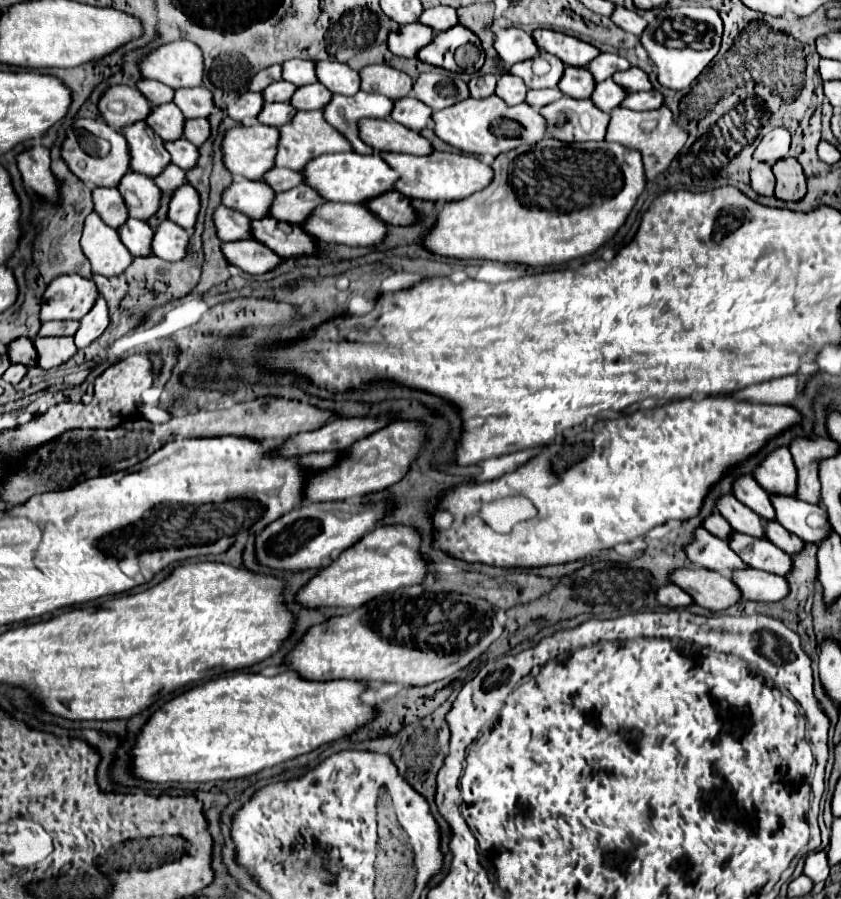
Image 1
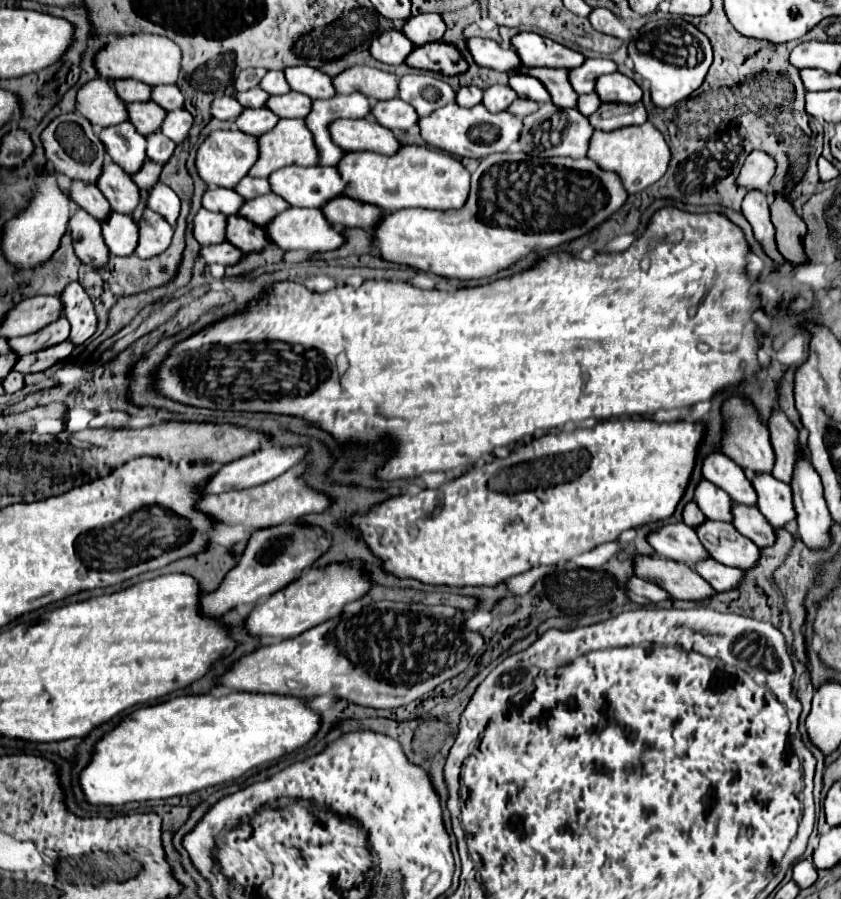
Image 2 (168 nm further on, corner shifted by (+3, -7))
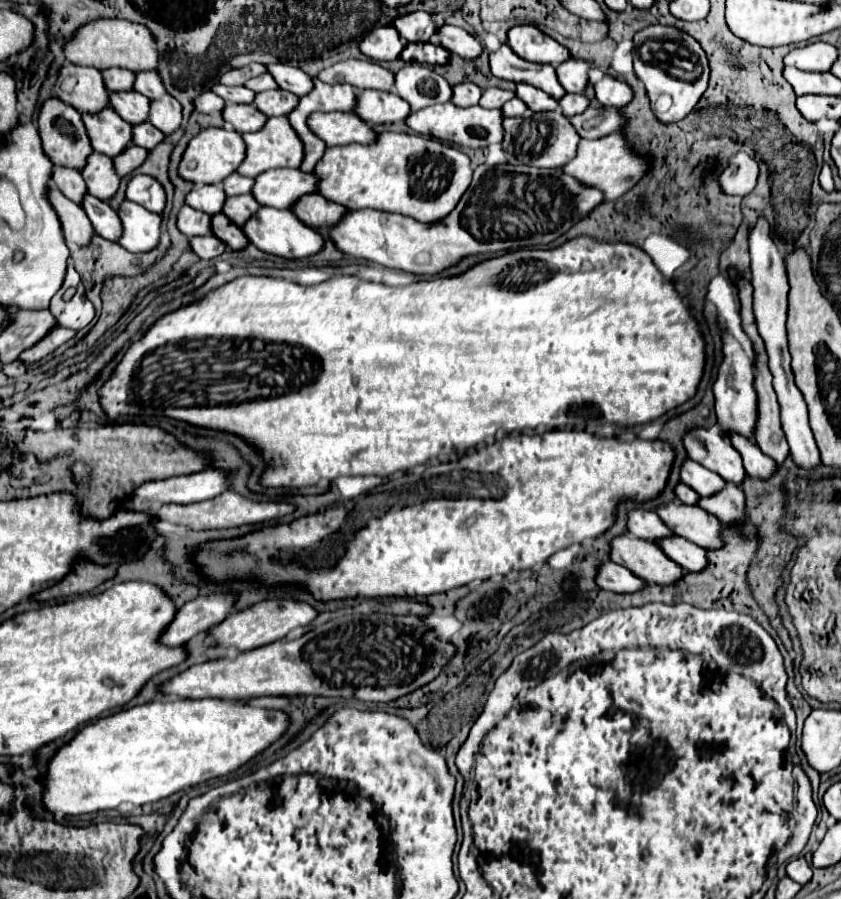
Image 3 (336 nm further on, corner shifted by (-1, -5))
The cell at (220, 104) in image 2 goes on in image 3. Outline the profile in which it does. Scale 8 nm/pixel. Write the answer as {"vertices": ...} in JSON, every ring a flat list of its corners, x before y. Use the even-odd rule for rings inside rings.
{"vertices":[[202,92,194,98,194,110,204,112,204,114,212,114,212,112,222,112,224,108,224,100,220,100,220,96,216,96,214,92]]}

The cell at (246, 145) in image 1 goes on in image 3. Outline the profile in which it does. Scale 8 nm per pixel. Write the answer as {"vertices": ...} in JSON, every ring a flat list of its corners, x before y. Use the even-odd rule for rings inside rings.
{"vertices":[[206,128,198,132,186,146,182,160,178,164,180,178,202,186,202,184,220,184,226,176,236,172,244,160,244,140,236,130,230,128]]}

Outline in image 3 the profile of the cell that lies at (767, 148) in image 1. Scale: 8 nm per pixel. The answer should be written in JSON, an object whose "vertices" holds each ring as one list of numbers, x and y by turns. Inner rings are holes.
{"vertices":[[736,152,728,166,722,170,718,176,720,190,728,196,746,196,748,192,754,190,758,180,758,164,746,154,746,152]]}

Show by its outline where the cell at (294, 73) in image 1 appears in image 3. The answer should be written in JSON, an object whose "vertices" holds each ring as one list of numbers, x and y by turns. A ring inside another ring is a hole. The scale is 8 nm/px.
{"vertices":[[260,74,256,78,250,78,246,84,244,84,248,90,252,90,254,94,258,92,264,92,264,90,272,90,272,88,278,88,278,84,272,80,272,76,268,74]]}

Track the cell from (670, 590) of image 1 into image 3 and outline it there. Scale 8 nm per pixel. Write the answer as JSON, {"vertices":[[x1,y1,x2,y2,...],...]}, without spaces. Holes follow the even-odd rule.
{"vertices":[[604,562,596,570,596,584,604,590,612,592,634,592,646,586,644,580,636,578,632,572,628,572,624,566,614,562]]}

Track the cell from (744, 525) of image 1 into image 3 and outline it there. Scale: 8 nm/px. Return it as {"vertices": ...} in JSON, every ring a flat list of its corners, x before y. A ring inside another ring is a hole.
{"vertices":[[686,458,680,466,680,480,696,490,700,496,712,496,726,486,726,482,716,472,700,466,690,458]]}

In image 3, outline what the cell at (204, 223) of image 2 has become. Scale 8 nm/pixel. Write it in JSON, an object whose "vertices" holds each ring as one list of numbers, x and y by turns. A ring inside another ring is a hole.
{"vertices":[[182,206,180,212,178,212,176,226,188,238,192,238,192,236,208,236,208,234,212,234,210,228,208,228,208,220,210,220,208,214,196,212,194,208,188,208,188,206]]}

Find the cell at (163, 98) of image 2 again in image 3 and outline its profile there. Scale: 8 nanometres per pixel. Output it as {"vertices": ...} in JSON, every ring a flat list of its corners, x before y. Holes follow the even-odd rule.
{"vertices":[[142,70,142,72,136,72,136,80,134,80,134,90,144,94,146,98,154,100,156,96,164,96,166,94,166,88,160,80,160,76,154,72,154,70]]}

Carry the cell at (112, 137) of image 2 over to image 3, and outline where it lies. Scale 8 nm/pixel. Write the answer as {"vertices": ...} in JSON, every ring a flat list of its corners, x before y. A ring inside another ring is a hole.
{"vertices":[[104,108,96,114,82,114,82,122,92,148,110,158,120,154,132,142,132,126,124,122,112,108]]}

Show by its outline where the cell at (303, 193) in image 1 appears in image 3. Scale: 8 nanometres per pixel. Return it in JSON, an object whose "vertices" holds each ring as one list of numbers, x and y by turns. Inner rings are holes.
{"vertices":[[244,194,244,196,232,196,226,198,222,214,226,218,230,218,234,224,244,224,244,220,248,220,248,216,252,216,252,212,256,212,260,206,256,204,252,194]]}

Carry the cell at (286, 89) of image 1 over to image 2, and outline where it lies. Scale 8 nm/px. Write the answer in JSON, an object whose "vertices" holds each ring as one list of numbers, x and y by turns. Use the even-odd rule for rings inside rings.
{"vertices":[[252,88,248,92,238,92,236,98,240,100,240,104,244,108,264,108,270,94,266,90,262,90,262,88]]}

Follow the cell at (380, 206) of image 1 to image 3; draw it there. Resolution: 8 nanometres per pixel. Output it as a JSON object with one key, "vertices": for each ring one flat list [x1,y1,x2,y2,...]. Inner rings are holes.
{"vertices":[[316,192,300,196,290,210,308,226,334,226,346,214,346,208,332,204]]}

